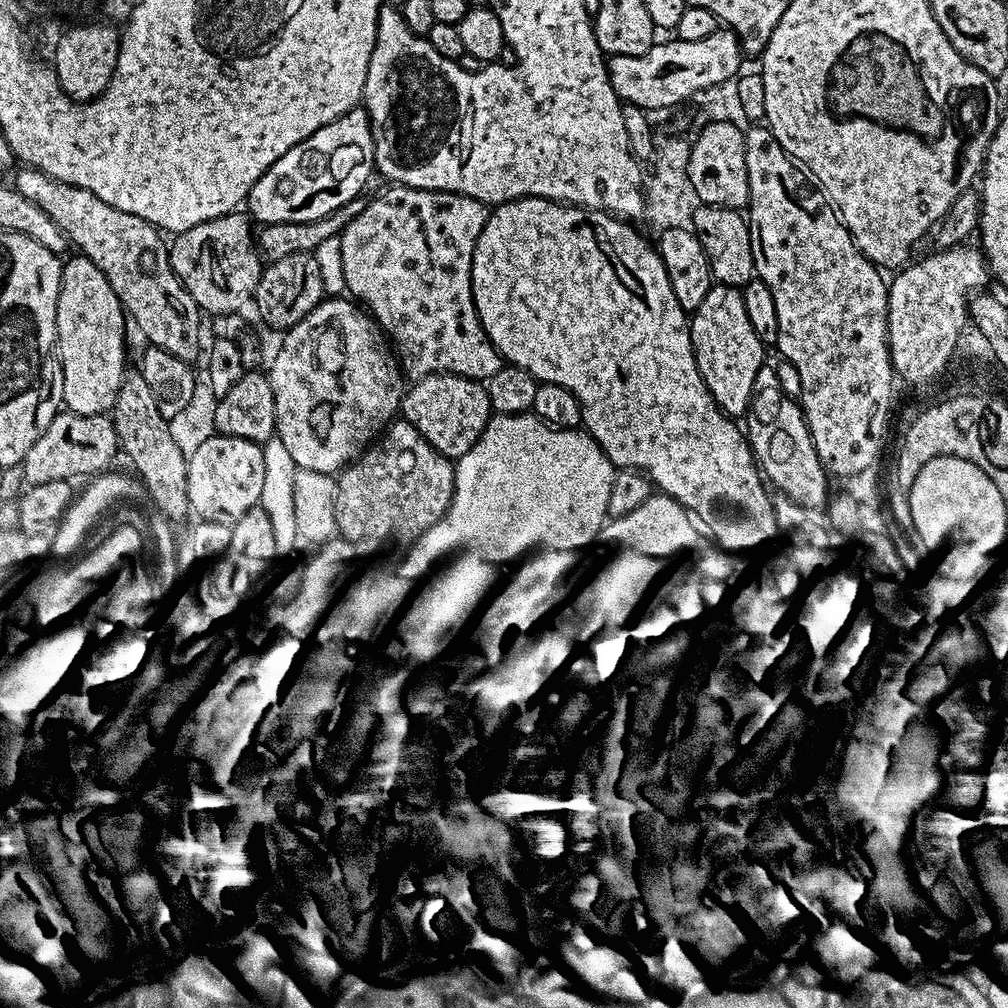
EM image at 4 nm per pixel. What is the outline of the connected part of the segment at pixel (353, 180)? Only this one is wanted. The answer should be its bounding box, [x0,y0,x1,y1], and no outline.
[247,107,375,226]

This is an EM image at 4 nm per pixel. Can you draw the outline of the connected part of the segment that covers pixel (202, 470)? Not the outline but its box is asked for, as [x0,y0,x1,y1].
[188,434,266,526]

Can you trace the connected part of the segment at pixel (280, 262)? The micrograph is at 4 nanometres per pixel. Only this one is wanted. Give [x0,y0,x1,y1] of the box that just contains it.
[254,253,325,330]

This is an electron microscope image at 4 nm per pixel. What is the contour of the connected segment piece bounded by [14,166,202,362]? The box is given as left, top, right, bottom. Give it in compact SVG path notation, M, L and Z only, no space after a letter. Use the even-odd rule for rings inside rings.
M24 166L19 170L20 173L15 173L16 191L33 200L41 213L80 247L77 249L82 255L102 270L131 323L132 320L136 323L137 330L148 339L147 343L183 360L195 361L200 352L202 309L174 274L165 237L158 229L134 214L126 214L126 210L110 206L110 202L102 202L102 198L90 194L90 190L58 182L37 168Z

